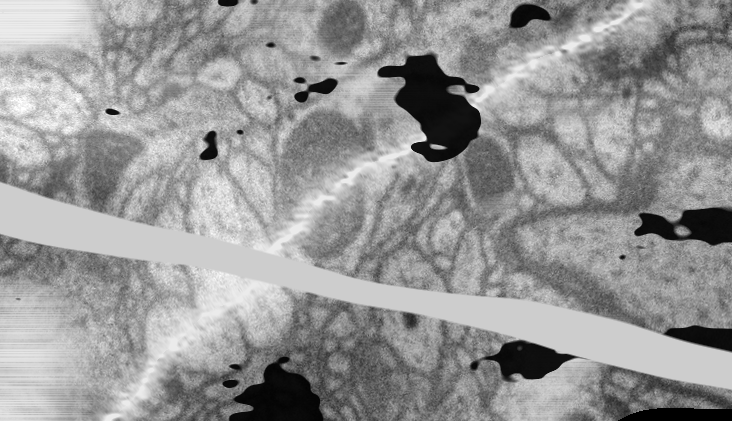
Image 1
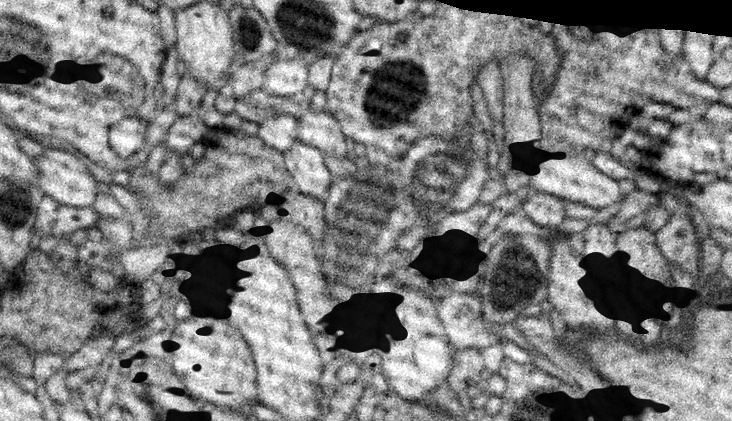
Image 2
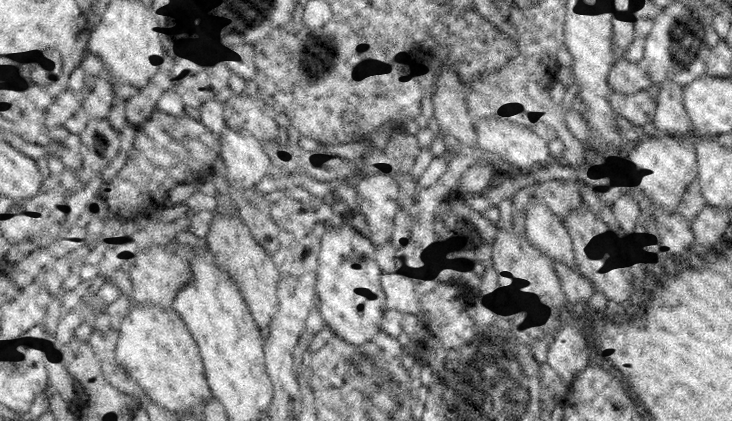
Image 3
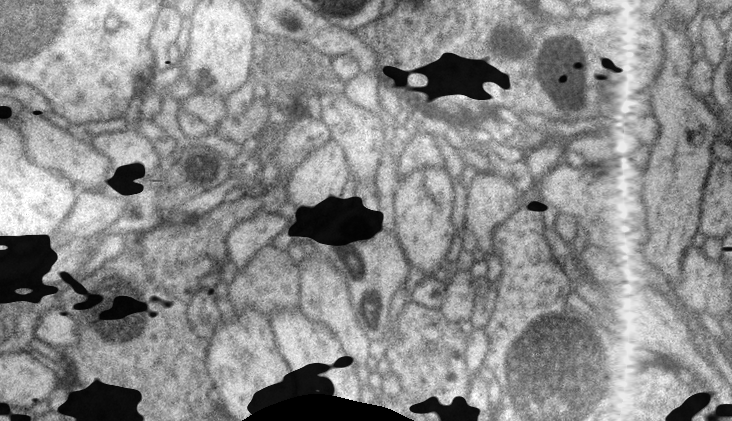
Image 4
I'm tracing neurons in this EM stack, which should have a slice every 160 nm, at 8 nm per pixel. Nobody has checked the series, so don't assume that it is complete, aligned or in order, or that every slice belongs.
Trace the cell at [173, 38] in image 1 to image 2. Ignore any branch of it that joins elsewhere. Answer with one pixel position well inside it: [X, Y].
[188, 131]

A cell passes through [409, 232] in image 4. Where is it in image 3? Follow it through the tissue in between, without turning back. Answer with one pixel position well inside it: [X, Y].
[349, 297]

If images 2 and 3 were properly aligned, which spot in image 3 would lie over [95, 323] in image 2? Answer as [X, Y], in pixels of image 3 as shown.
[34, 306]

